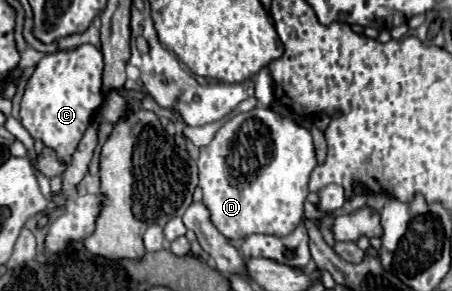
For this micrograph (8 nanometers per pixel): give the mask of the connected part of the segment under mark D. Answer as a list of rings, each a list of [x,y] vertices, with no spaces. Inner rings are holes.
[[[256,106],[250,112],[240,112],[234,118],[226,120],[216,132],[214,140],[208,146],[200,148],[198,186],[204,194],[202,202],[210,210],[210,220],[224,238],[238,240],[250,234],[288,236],[302,220],[304,202],[308,196],[308,180],[314,168],[316,158],[310,132],[298,126],[294,120],[272,112],[270,108]]]

